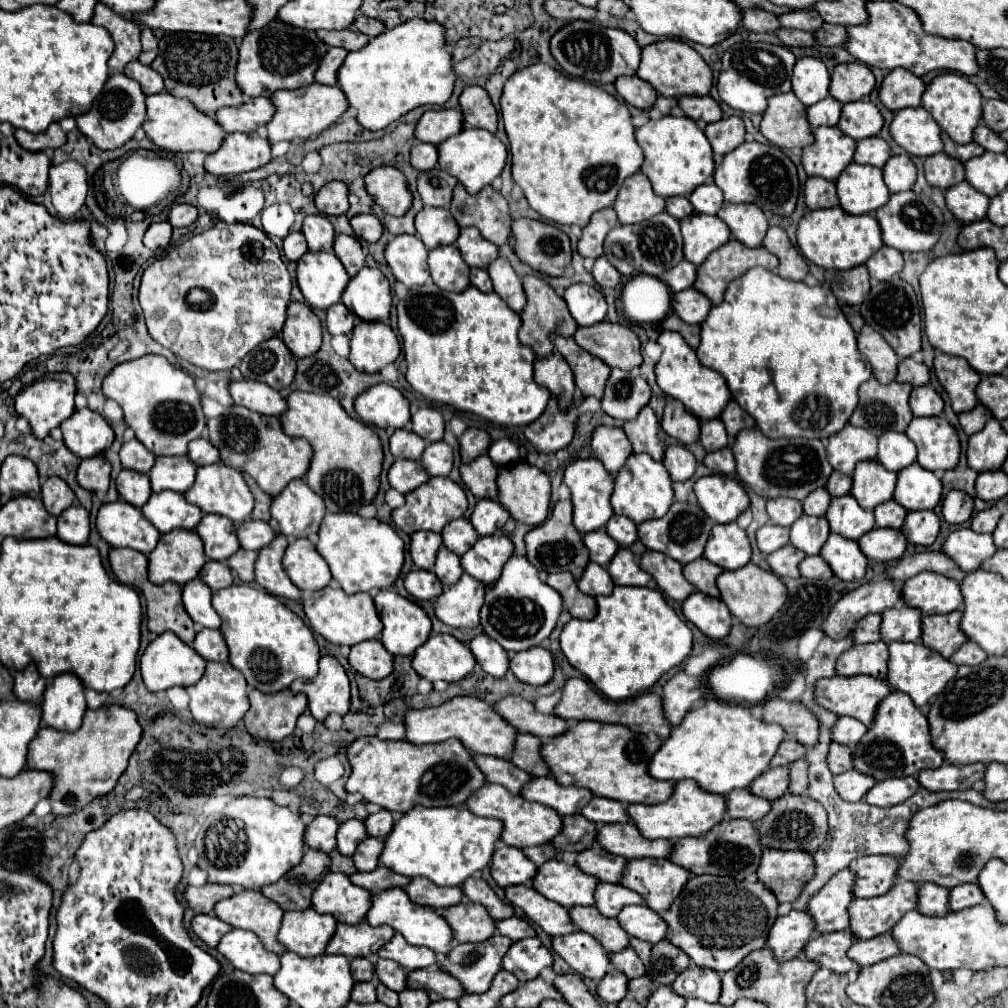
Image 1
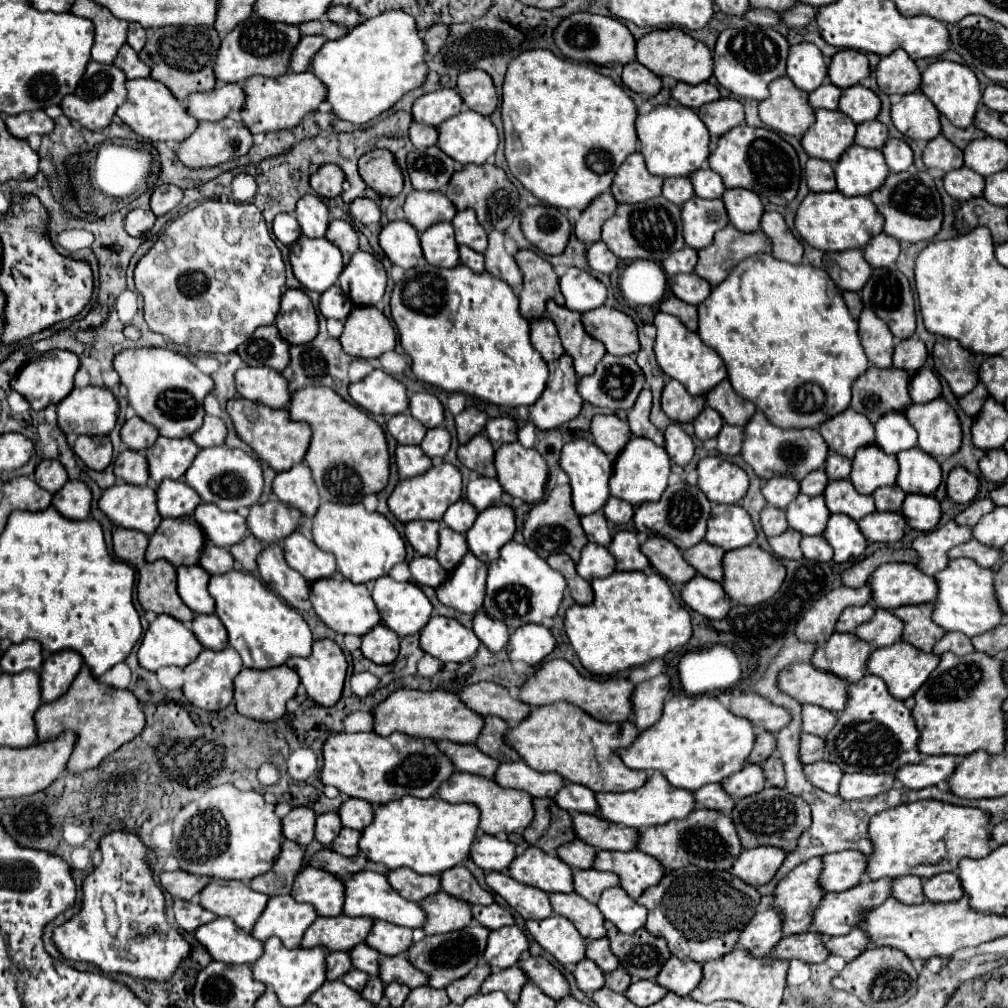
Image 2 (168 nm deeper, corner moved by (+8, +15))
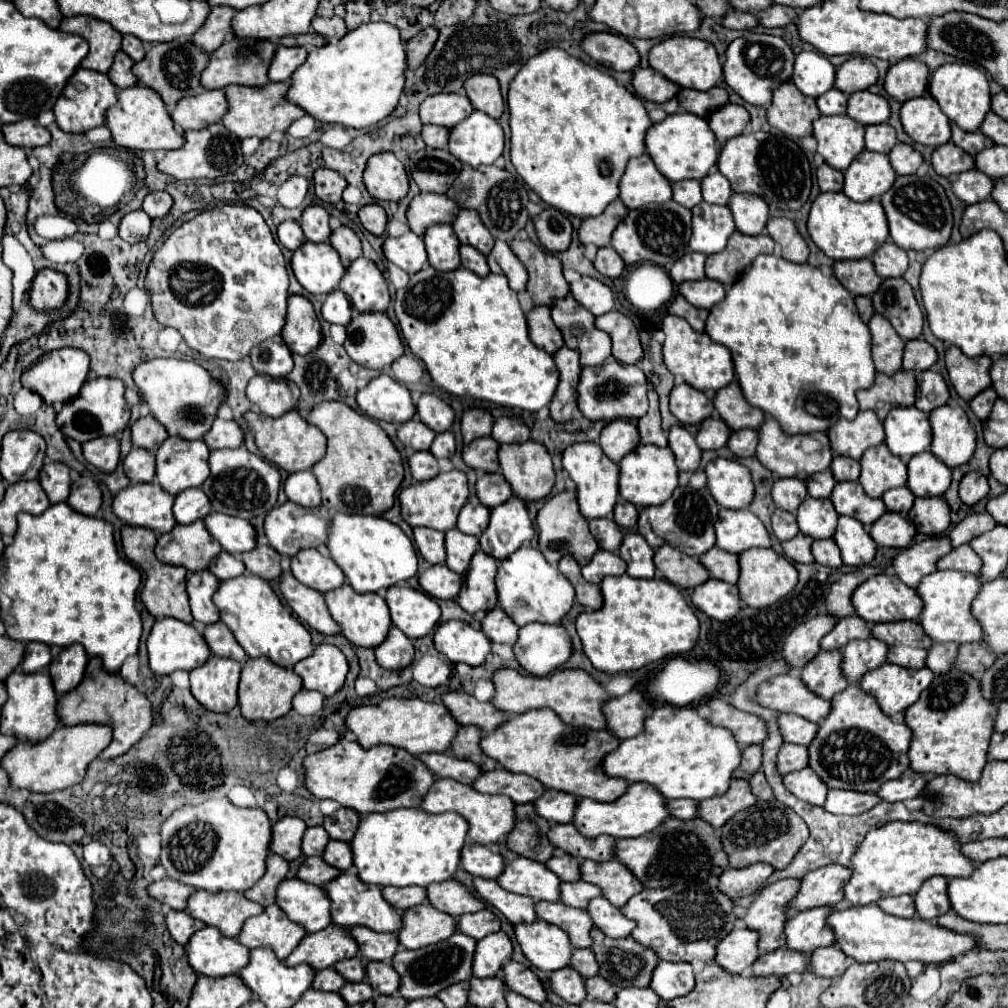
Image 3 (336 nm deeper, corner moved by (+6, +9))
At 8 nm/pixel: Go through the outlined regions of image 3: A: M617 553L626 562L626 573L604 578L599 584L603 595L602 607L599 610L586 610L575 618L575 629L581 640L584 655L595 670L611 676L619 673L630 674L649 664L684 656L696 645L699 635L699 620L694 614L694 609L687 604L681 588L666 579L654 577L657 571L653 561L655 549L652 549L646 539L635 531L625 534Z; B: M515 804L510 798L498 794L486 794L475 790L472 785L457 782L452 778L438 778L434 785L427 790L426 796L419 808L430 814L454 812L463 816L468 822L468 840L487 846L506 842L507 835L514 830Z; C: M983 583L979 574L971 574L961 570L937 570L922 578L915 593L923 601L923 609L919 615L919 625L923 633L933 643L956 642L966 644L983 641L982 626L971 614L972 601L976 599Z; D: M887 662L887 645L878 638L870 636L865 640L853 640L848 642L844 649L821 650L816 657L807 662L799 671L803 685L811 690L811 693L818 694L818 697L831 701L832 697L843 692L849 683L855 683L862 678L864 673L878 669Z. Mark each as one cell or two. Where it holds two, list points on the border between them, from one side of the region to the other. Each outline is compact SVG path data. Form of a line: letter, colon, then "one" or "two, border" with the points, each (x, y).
A: two, border (625, 573), (637, 578), (654, 578)
B: one
C: one
D: two, border (842, 649), (841, 671), (848, 683)

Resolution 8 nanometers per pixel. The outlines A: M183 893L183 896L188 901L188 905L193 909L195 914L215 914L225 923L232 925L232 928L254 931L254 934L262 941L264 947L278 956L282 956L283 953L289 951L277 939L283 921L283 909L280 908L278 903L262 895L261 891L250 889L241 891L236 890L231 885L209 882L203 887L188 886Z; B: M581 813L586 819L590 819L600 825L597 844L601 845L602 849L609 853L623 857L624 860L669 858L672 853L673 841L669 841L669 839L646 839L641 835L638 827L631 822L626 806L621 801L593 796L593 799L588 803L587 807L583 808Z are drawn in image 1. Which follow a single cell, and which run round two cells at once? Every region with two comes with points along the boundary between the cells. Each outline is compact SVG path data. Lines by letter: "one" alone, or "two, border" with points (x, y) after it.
A: two, border (236, 890), (230, 896), (221, 899), (213, 907), (213, 913)
B: two, border (630, 822), (609, 822), (600, 825)

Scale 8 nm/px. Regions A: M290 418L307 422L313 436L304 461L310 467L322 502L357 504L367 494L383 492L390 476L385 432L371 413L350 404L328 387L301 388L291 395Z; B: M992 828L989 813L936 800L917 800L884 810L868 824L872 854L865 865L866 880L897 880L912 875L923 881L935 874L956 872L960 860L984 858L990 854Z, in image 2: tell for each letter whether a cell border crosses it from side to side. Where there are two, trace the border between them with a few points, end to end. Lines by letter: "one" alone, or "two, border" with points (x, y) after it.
A: one
B: one

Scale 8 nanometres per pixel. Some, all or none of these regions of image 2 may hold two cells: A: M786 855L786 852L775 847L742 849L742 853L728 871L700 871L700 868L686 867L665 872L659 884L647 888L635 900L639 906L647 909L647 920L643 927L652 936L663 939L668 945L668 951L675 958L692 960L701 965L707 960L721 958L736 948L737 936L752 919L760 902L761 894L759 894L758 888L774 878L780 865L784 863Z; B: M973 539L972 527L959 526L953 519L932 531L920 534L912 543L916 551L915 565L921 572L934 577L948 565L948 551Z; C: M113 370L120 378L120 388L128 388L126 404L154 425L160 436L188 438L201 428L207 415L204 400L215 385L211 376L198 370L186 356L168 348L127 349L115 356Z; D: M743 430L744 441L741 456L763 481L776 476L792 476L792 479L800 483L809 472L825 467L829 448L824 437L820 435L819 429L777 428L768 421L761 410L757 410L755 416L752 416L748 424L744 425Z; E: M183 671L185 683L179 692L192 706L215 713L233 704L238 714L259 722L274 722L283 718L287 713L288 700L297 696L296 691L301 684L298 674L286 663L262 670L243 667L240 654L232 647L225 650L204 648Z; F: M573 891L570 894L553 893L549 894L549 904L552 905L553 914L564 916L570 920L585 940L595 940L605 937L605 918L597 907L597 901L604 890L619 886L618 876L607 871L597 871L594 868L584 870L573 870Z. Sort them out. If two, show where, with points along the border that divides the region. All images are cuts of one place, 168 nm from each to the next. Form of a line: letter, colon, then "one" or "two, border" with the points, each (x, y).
A: two, border (726, 871), (742, 880), (757, 889)
B: one
C: one
D: one
E: two, border (242, 666), (233, 678), (232, 703)
F: two, border (573, 891), (585, 898), (596, 904)

